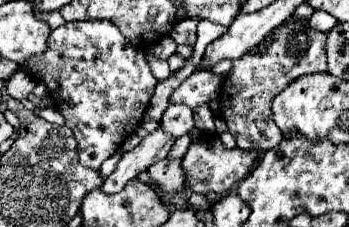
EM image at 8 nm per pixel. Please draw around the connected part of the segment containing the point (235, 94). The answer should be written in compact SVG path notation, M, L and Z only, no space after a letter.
M294 21L288 25L278 27L278 31L270 33L272 45L268 47L268 51L264 55L256 55L254 51L242 55L240 59L232 61L232 73L224 79L222 89L220 89L220 113L222 119L228 125L228 131L234 135L236 139L236 147L240 149L254 149L258 153L268 151L272 147L278 147L282 143L282 133L278 131L278 127L272 121L272 99L284 89L288 87L294 79L306 75L306 73L326 73L326 51L324 51L324 41L318 41L318 31L306 27L306 21Z

